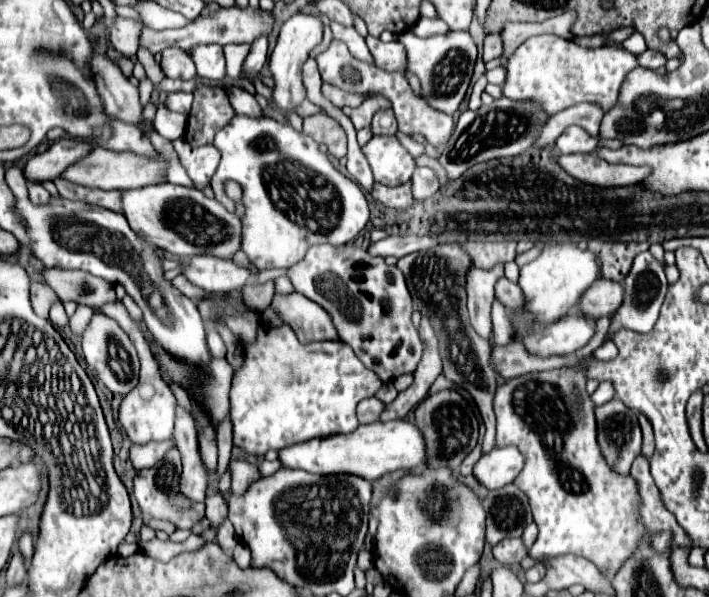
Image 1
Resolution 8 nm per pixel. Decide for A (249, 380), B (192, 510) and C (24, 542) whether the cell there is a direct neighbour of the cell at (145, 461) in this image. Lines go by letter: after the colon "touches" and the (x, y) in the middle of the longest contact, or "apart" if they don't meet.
A: apart
B: touches (156, 462)
C: apart

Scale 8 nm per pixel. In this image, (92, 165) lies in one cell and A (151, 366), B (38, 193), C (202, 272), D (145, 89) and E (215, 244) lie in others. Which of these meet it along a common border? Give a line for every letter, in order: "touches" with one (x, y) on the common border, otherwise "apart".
A: apart
B: apart
C: apart
D: apart
E: touches (142, 186)

